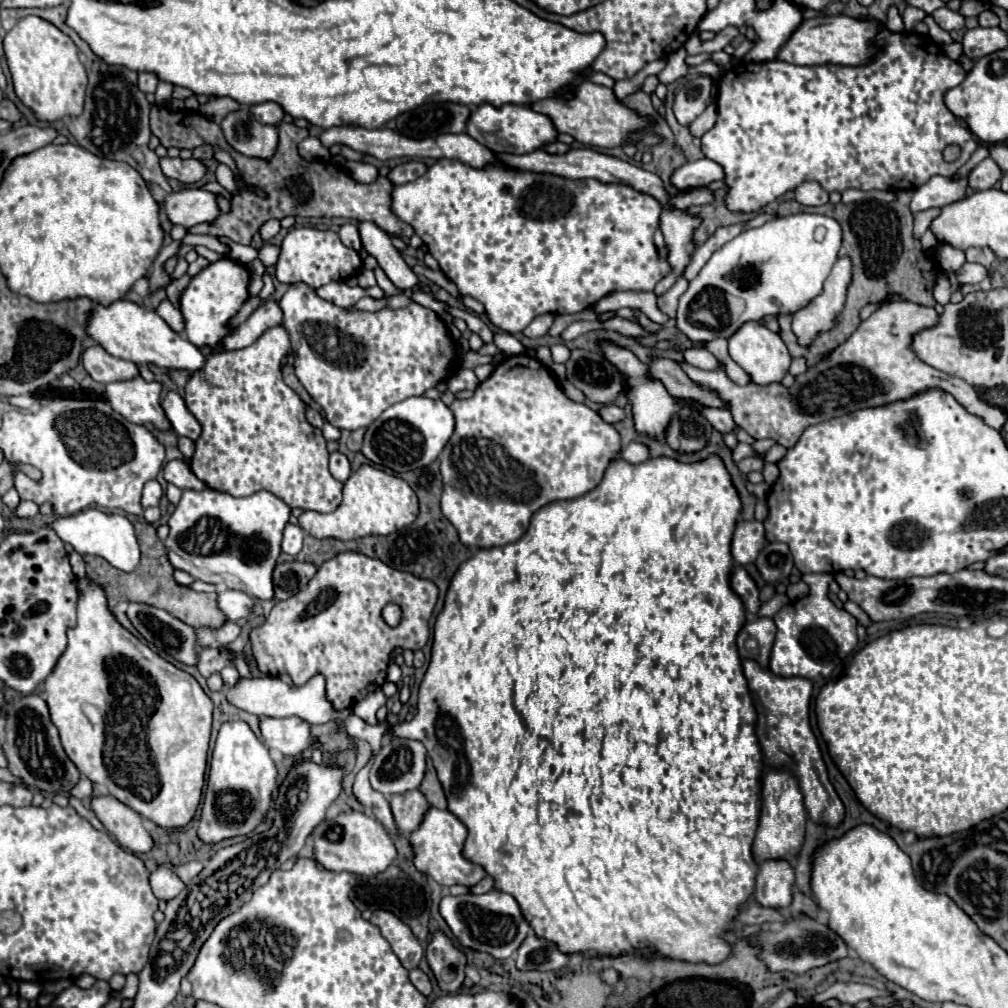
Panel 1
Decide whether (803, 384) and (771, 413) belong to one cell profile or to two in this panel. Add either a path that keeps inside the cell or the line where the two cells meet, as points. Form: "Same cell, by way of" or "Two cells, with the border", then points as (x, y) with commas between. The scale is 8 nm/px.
Same cell, by way of (787, 399)

